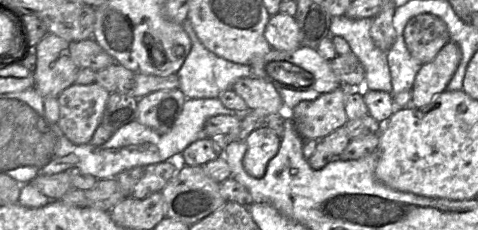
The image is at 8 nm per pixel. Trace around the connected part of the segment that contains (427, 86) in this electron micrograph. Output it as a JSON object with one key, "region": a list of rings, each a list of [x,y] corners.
{"region":[[[454,42],[447,43],[429,63],[422,65],[418,71],[413,87],[410,106],[424,107],[440,93],[447,89],[462,54]]]}

